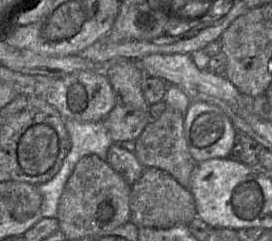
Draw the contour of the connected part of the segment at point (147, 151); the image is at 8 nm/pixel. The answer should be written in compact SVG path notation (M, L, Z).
M167 106L162 115L151 120L135 140L134 154L144 168L157 168L170 174L181 186L189 189L195 161L189 153L184 133L184 115Z

